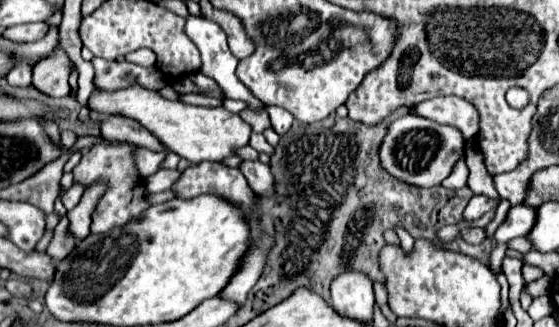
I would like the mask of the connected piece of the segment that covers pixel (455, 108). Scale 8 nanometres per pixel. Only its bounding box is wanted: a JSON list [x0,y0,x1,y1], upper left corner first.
[411,96,479,142]

